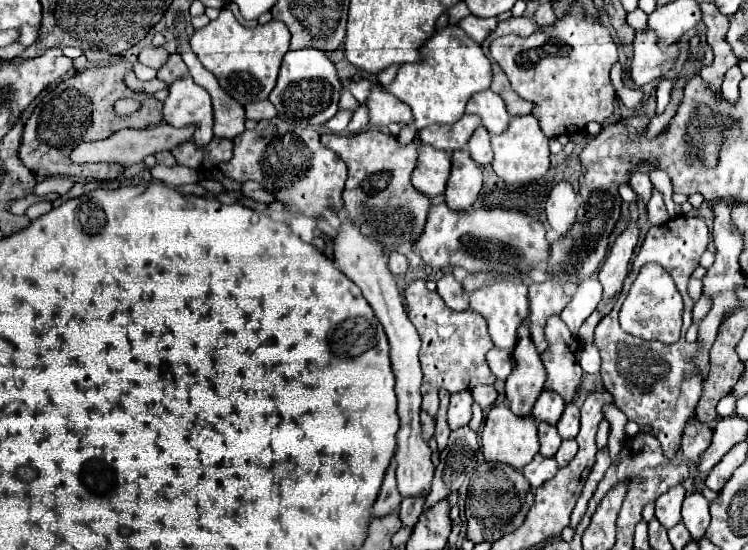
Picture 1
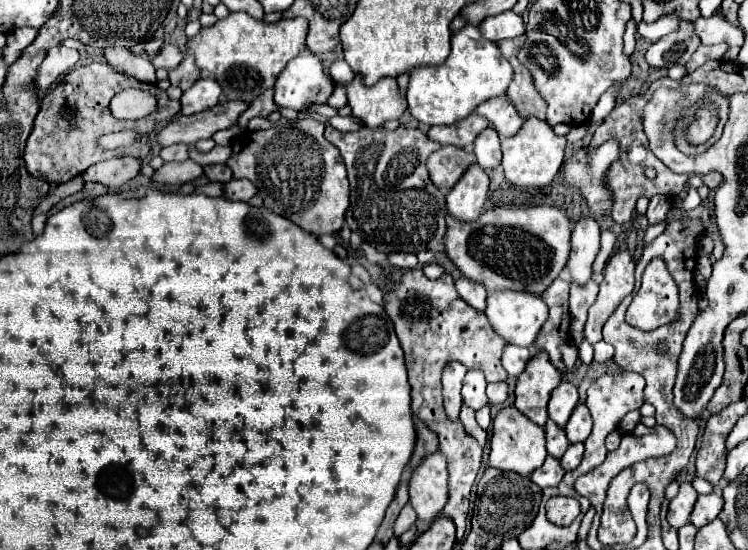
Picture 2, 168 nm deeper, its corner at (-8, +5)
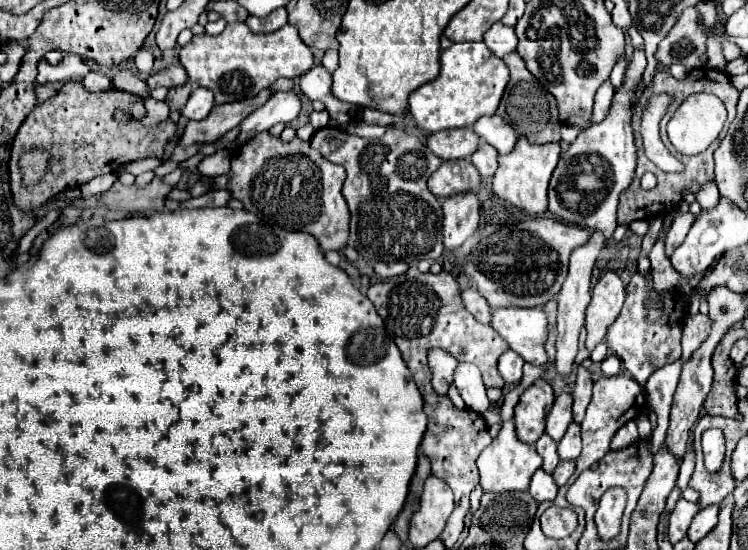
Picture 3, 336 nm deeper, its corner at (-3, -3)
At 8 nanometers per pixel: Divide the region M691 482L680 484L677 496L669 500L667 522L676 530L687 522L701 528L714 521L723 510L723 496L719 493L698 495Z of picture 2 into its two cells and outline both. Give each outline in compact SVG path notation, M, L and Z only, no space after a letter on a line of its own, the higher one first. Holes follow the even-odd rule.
M691 482L680 484L677 496L669 500L667 522L676 530L690 522L693 506L697 502L698 493Z
M712 492L707 495L698 495L697 502L695 502L690 515L690 522L696 528L708 525L708 523L718 518L723 510L723 504L723 496L719 493Z

